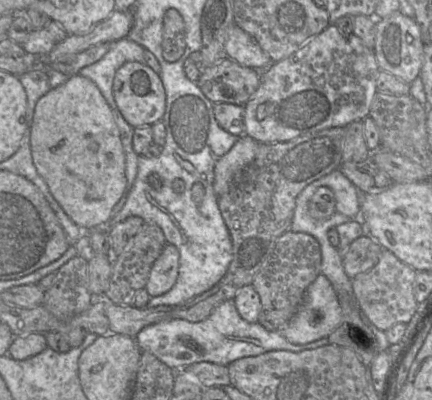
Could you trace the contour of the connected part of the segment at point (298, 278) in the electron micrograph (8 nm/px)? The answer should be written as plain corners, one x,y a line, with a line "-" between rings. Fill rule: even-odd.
287,231
281,235
264,266
251,283
260,297
258,323
268,331
283,330
296,315
307,288
321,274
321,250
318,241
306,233

